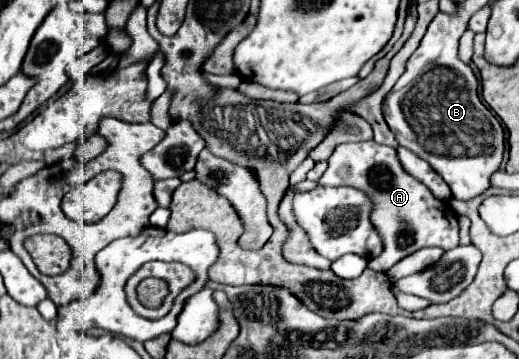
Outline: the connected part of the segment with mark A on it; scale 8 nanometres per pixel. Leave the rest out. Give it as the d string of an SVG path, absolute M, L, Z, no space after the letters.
M375 140L339 144L329 158L329 168L321 176L319 184L327 186L353 186L373 200L371 222L383 236L383 254L375 260L369 260L369 268L375 272L387 272L405 256L417 252L425 246L441 246L445 250L459 244L459 226L457 214L443 200L437 200L425 184L415 180L409 172L403 170L397 150L391 146L377 144Z

